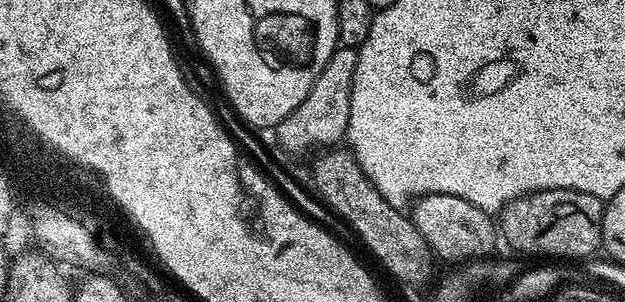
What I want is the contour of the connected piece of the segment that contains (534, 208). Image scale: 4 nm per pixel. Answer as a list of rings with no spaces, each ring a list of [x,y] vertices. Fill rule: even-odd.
[[[574,189],[532,191],[512,200],[497,215],[497,227],[511,247],[527,255],[552,255],[557,259],[583,259],[600,250],[604,200]],[[586,255],[591,255],[587,256]]]

